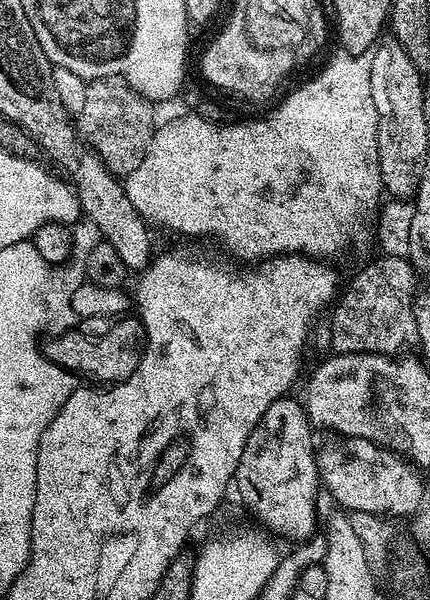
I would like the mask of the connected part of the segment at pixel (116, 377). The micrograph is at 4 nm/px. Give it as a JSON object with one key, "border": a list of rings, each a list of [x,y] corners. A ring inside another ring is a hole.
{"border":[[[123,316],[114,321],[115,326],[111,327],[103,336],[99,338],[89,338],[87,335],[75,330],[62,331],[61,333],[48,337],[41,345],[40,350],[45,358],[51,363],[55,363],[60,369],[85,378],[89,378],[95,384],[116,384],[125,382],[138,370],[138,364],[141,362],[142,355],[127,345],[129,340],[137,339],[143,334],[140,328],[140,319],[138,317]]]}

